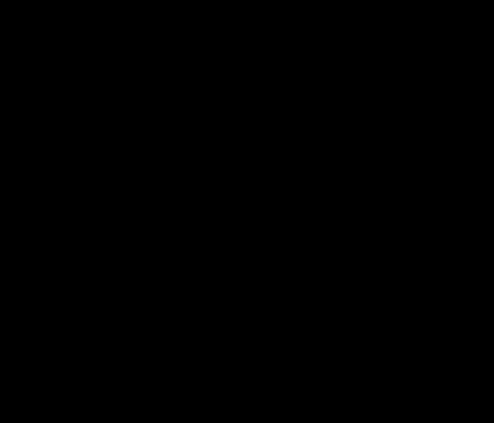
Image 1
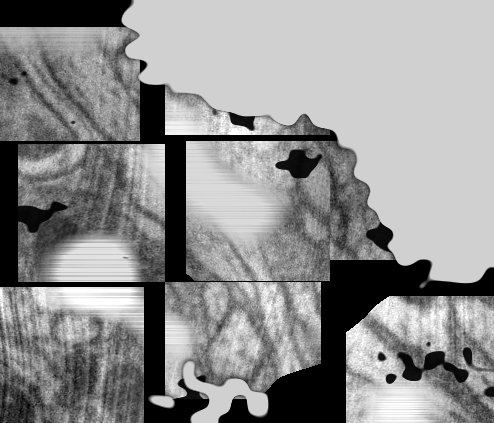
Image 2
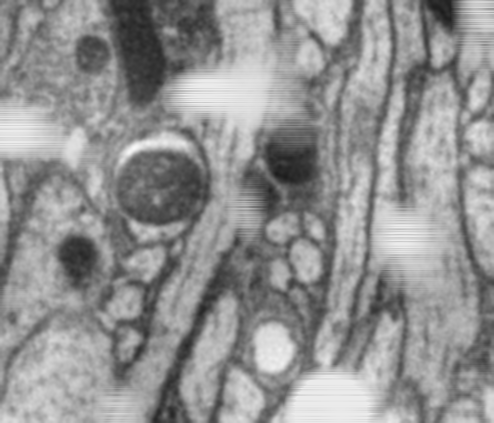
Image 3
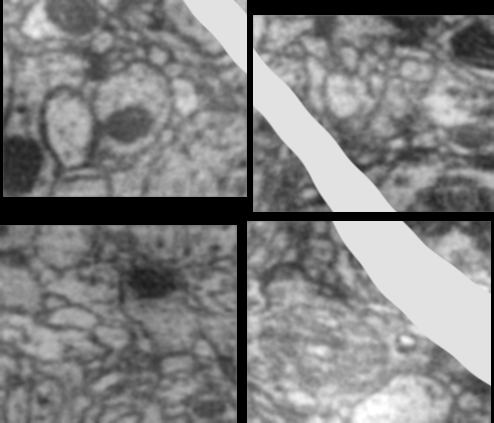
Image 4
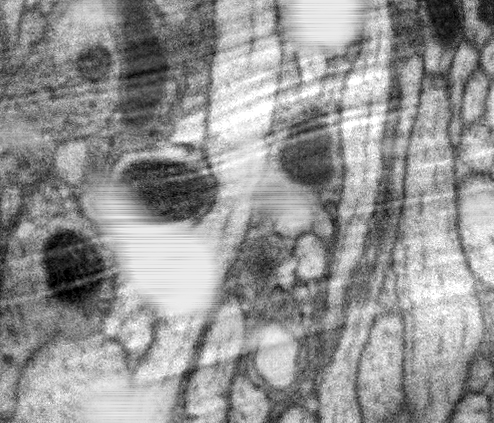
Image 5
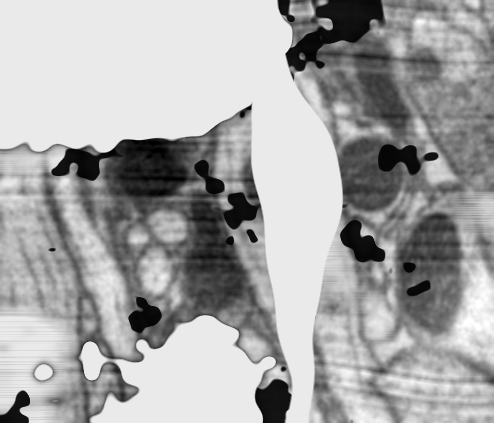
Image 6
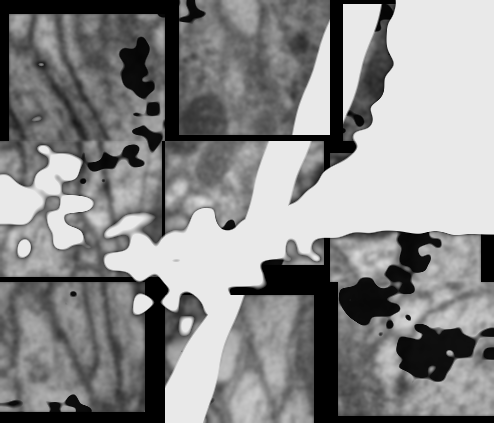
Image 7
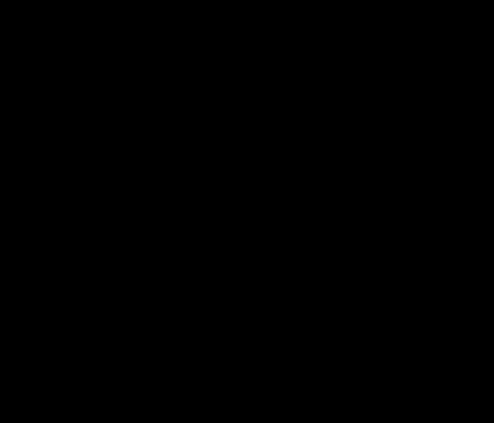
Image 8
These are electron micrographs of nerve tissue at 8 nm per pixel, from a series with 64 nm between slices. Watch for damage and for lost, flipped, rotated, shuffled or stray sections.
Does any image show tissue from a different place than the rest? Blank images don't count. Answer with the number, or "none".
4

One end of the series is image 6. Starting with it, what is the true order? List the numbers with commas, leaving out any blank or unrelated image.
6, 5, 3, 2, 7

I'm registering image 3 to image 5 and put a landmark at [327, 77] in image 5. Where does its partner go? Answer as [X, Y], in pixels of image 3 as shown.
[323, 82]

